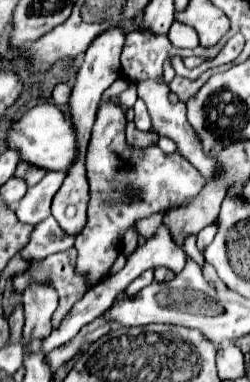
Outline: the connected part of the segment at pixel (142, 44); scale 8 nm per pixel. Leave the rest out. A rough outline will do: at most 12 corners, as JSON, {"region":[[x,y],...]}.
{"region":[[135,30],[125,38],[121,70],[131,80],[163,78],[173,54],[215,58],[215,48],[181,50],[167,36]]}

